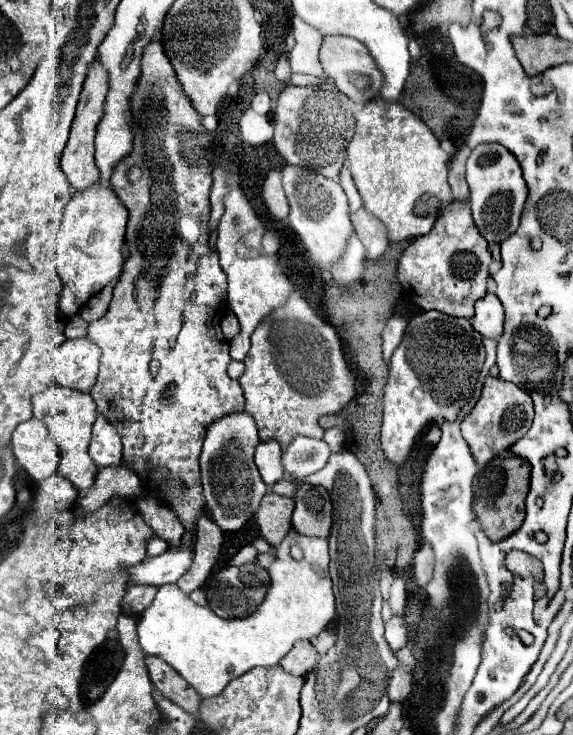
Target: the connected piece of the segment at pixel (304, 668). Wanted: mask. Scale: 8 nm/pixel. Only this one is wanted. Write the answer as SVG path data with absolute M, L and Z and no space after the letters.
M297 642L279 664L293 676L307 676L317 666L317 660L319 654L309 642Z

